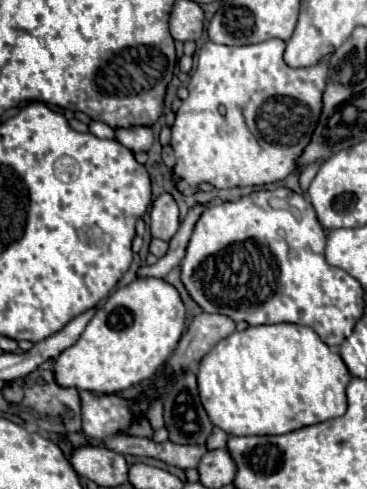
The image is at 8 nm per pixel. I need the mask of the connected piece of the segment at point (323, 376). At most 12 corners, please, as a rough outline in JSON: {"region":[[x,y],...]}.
{"region":[[257,325],[199,363],[229,435],[345,415],[351,373],[311,327]]}

